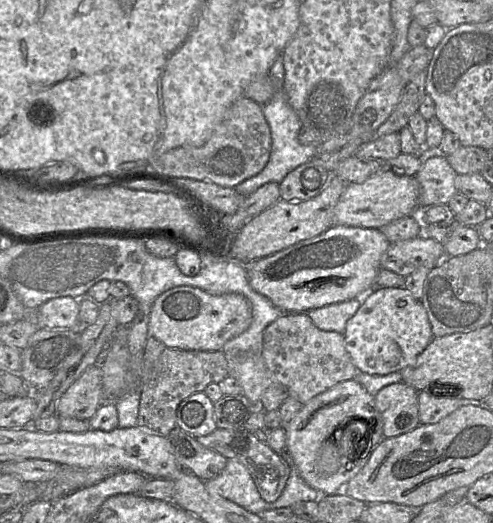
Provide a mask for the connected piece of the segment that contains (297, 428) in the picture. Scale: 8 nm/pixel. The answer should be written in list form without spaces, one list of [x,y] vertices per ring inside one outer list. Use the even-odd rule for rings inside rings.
[[[351,379],[344,382],[340,382],[325,392],[313,397],[307,403],[305,403],[300,411],[289,421],[287,424],[283,424],[286,432],[286,446],[292,461],[301,476],[301,478],[312,488],[316,489],[320,494],[331,495],[338,492],[342,492],[348,481],[352,479],[367,463],[371,453],[364,453],[362,458],[355,458],[358,452],[361,450],[364,442],[367,440],[365,435],[365,421],[356,418],[356,410],[364,410],[372,414],[373,420],[382,419],[379,411],[375,411],[372,407],[376,407],[374,396],[369,394],[366,389],[359,384],[356,380]],[[348,423],[356,423],[360,425],[360,433],[363,441],[361,444],[357,444],[351,453],[337,454],[337,433],[340,429]]]

